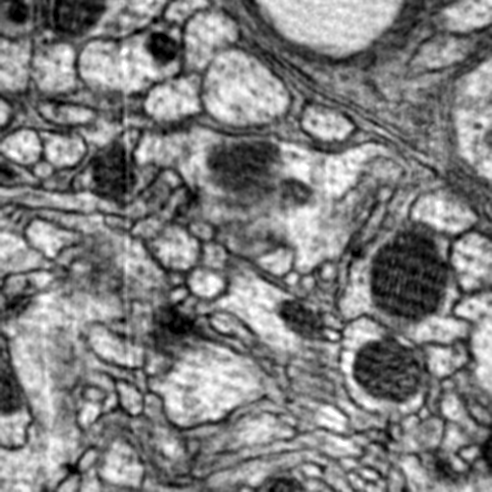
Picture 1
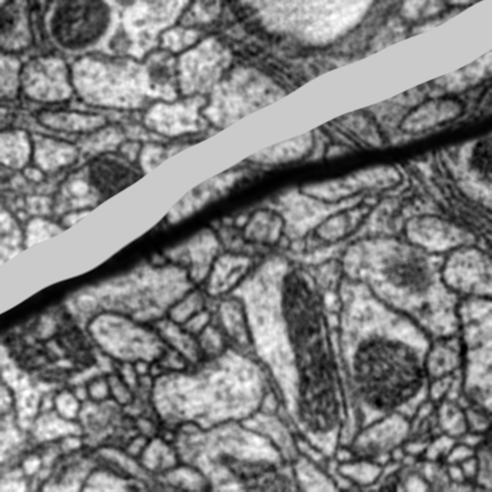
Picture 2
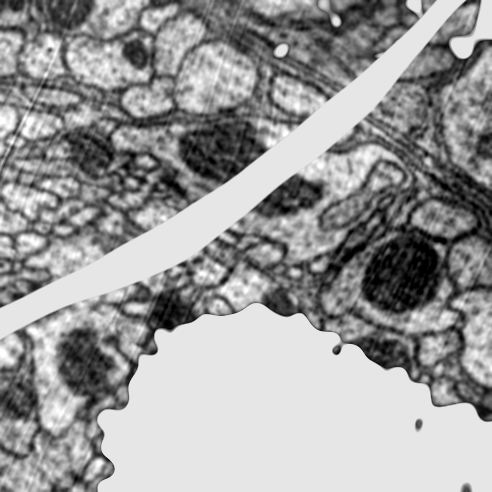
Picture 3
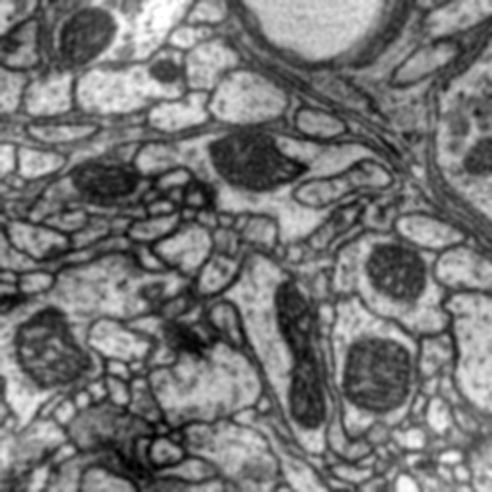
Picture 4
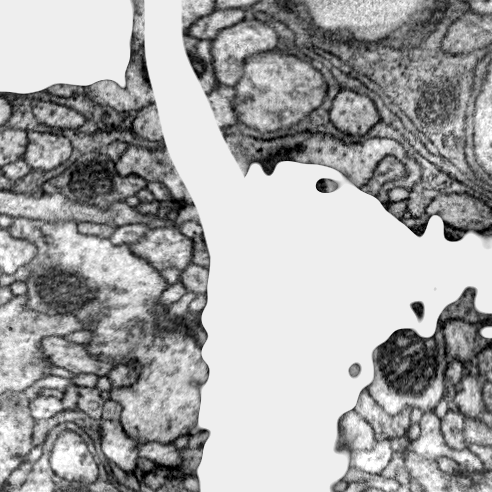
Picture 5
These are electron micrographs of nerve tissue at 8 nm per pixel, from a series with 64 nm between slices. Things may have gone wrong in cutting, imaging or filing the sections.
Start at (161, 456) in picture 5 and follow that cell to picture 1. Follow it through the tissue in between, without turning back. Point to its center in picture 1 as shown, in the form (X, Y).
(196, 433)

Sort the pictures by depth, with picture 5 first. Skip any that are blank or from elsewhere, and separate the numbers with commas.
5, 1, 3, 4, 2

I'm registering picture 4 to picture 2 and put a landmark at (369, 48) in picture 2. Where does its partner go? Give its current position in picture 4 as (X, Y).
(378, 51)

